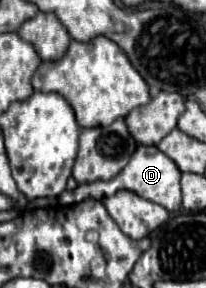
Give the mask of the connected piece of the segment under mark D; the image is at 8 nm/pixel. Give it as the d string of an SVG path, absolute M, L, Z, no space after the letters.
M139 145L137 151L133 153L131 161L127 163L127 167L123 167L123 171L109 181L95 181L95 183L85 183L79 185L73 191L63 191L63 195L57 199L61 205L75 205L81 203L83 199L103 199L107 195L113 195L115 191L127 189L137 193L143 199L149 199L153 203L163 205L167 211L179 211L181 209L181 189L179 189L179 179L181 179L181 171L177 169L177 165L165 155L161 153L157 147L149 147L149 145Z

